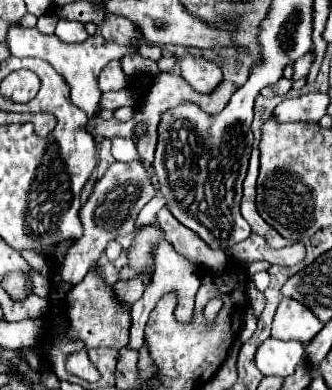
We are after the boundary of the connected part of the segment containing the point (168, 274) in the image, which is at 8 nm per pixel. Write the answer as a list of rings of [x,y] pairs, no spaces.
[[[163,241],[163,243],[155,249],[153,257],[155,257],[155,277],[153,277],[151,285],[145,289],[143,297],[131,307],[131,329],[129,329],[129,343],[127,343],[127,347],[129,347],[129,349],[135,349],[135,351],[139,351],[141,345],[143,345],[143,329],[145,329],[147,317],[149,317],[151,309],[155,307],[155,301],[157,301],[163,293],[173,291],[173,289],[177,291],[178,305],[176,307],[175,318],[178,321],[187,322],[187,319],[189,319],[191,313],[193,313],[193,299],[195,299],[195,293],[197,293],[197,289],[199,289],[199,275],[197,275],[197,269],[199,269],[199,267],[197,267],[195,263],[187,261],[183,255],[175,253],[175,249],[173,249],[171,243]]]

